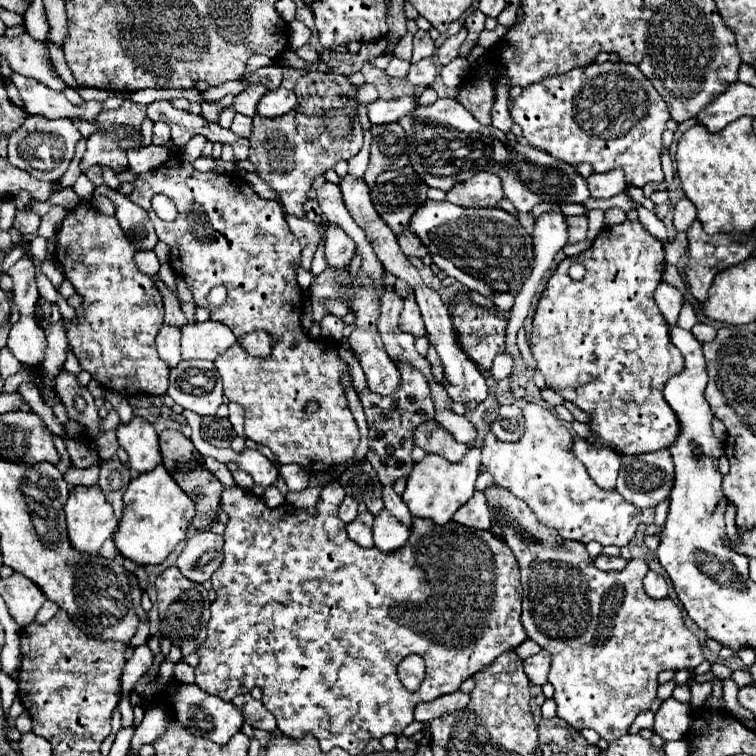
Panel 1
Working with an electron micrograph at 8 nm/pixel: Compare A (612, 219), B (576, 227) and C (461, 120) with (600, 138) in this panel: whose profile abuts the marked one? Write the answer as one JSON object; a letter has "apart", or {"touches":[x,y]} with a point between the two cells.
{"A":"apart","B":"apart","C":{"touches":[549,153]}}

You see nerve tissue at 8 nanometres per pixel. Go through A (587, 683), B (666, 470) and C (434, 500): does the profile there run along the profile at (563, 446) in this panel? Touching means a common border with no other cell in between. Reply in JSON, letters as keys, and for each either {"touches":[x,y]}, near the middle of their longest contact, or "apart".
{"A":{"touches":[536,517]},"B":{"touches":[627,500]},"C":{"touches":[480,458]}}

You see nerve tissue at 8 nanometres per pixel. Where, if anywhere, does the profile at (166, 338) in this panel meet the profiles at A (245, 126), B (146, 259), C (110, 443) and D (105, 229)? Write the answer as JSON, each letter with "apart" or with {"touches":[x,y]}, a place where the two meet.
{"A":"apart","B":"apart","C":"apart","D":{"touches":[157,350]}}

